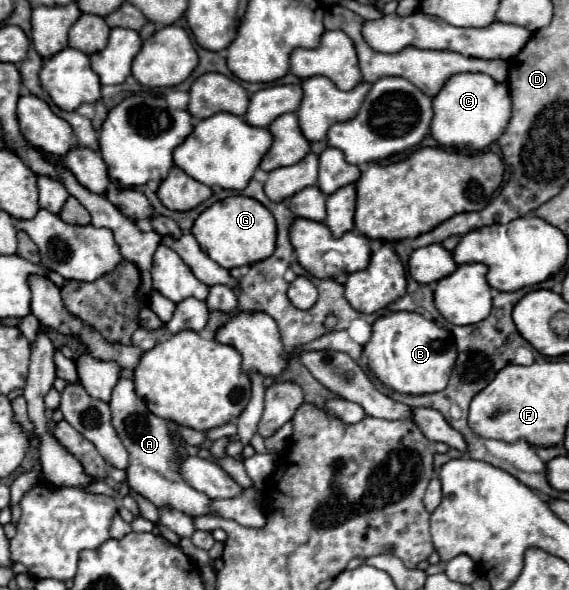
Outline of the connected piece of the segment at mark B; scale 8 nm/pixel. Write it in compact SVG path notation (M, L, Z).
M392 312L388 316L378 318L372 324L372 338L364 346L364 354L368 358L368 368L374 372L374 376L388 388L404 392L404 394L430 394L440 392L448 384L450 370L456 362L456 344L452 342L452 336L448 330L438 328L434 322L426 320L418 312Z

